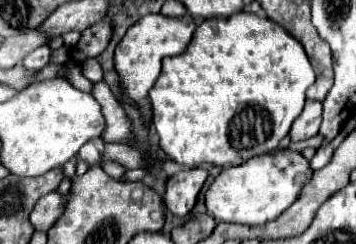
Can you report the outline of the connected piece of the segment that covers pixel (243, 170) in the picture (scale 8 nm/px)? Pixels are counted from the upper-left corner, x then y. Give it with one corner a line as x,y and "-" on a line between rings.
275,151
263,157
253,157
237,167
223,169
205,193
207,211
223,223
261,225
279,217
297,197
303,185
311,179
309,161
295,151

